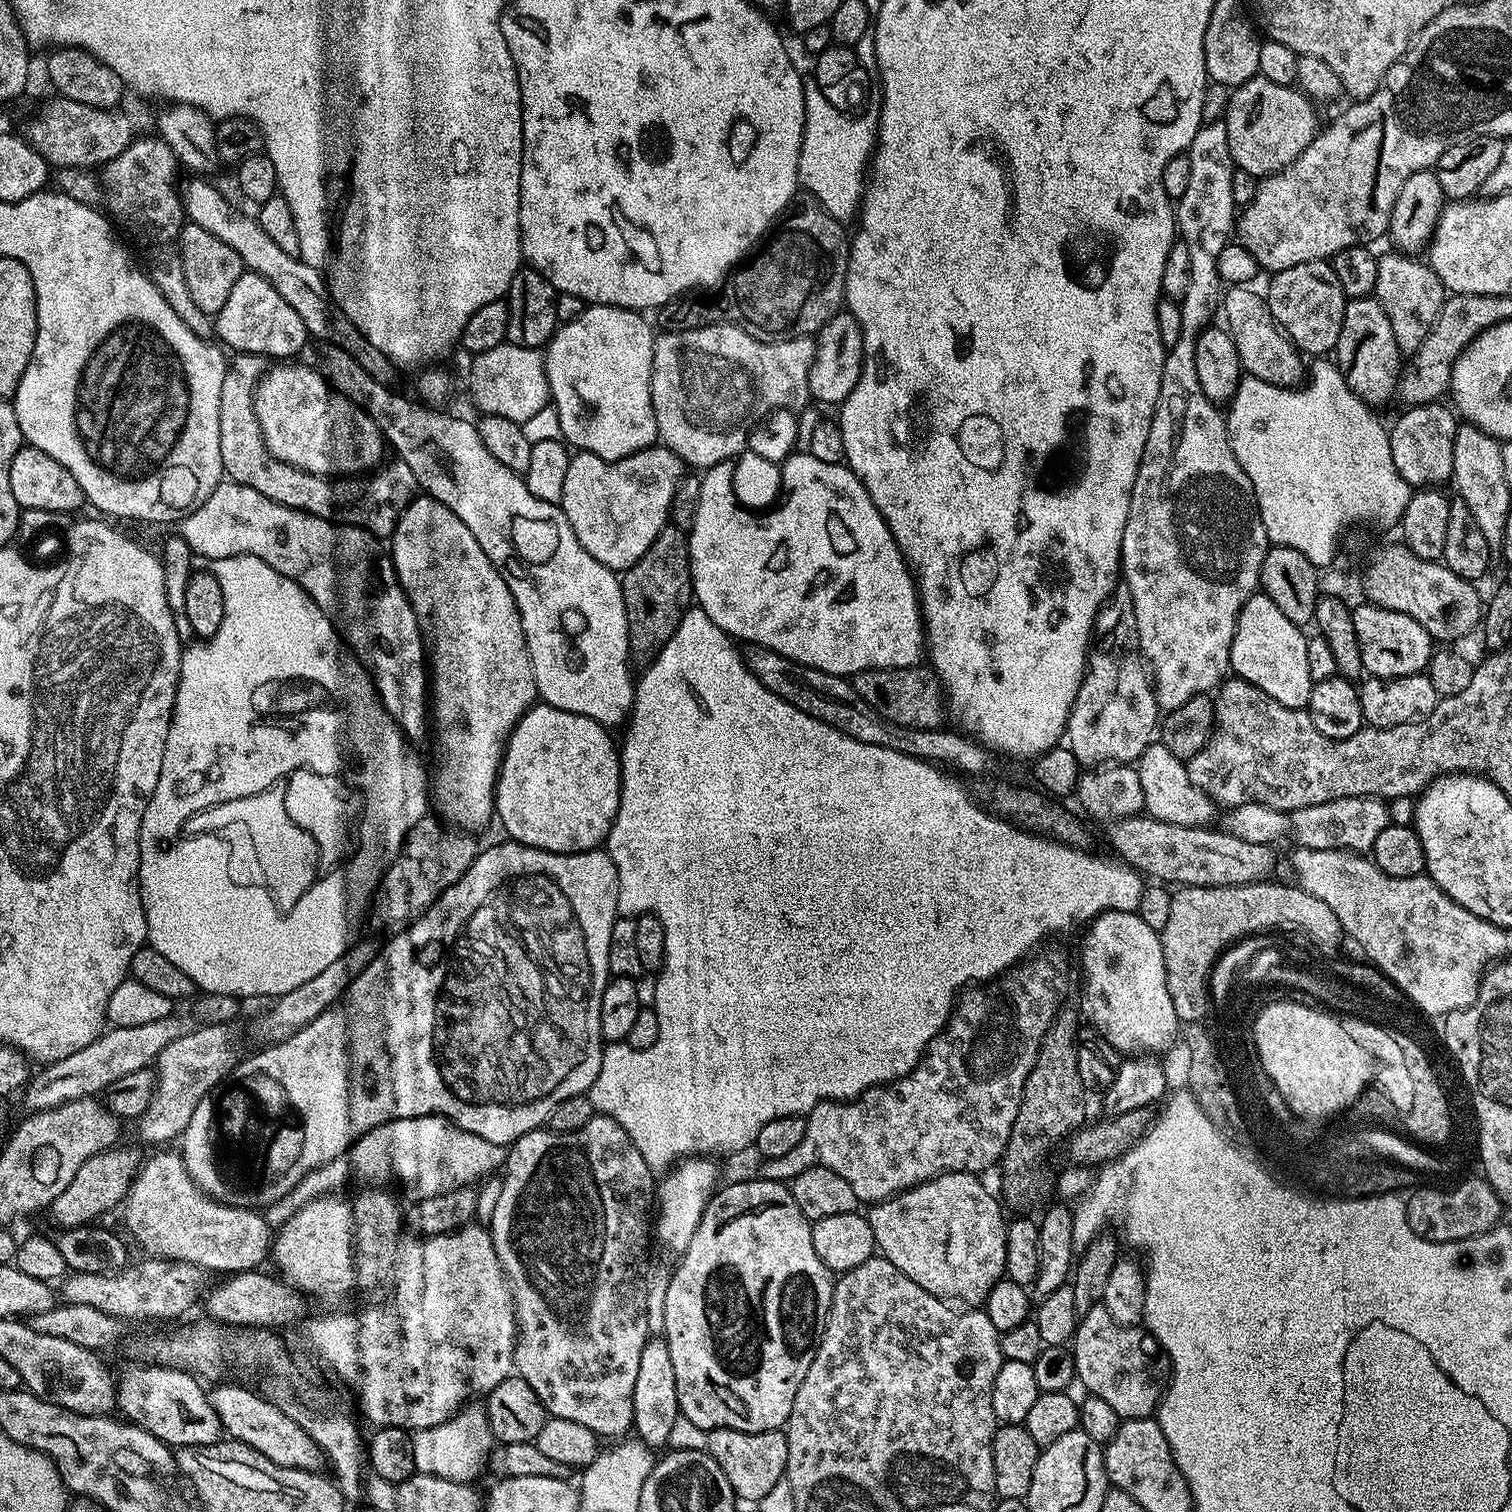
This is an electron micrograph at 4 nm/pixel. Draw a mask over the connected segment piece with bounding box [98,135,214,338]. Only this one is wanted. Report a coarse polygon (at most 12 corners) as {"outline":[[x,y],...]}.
{"outline":[[155,135],[99,169],[107,215],[144,253],[147,279],[196,336],[179,251],[176,155]]}

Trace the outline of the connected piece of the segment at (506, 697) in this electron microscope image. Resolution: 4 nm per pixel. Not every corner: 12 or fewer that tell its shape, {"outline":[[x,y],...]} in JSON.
{"outline":[[417,495],[392,565],[430,657],[439,819],[494,820],[538,700],[478,538]]}

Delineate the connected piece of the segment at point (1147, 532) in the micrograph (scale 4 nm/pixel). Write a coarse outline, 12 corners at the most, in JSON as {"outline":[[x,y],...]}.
{"outline":[[1201,125],[1191,280],[1122,534],[1156,703],[1229,675],[1270,541],[1202,394],[1235,164]]}

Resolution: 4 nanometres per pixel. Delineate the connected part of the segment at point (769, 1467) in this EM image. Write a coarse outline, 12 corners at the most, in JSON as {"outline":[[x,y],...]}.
{"outline":[[783,1431],[708,1432],[737,1501],[761,1502],[786,1476]]}

